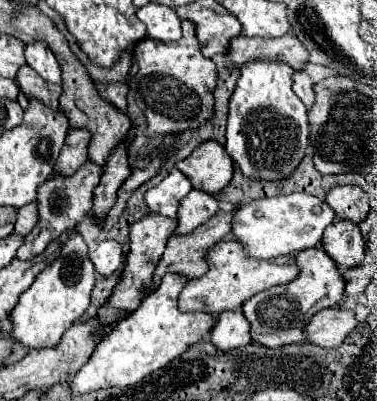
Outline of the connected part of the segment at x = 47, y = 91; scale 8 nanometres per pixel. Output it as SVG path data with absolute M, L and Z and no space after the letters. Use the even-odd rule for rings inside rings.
M28 65L20 67L20 71L16 75L16 83L20 85L20 89L22 89L22 93L26 95L28 101L38 99L44 105L52 107L54 111L60 109L58 97L62 95L62 87L40 79L40 75L36 75L36 71L32 71L32 67L28 67Z

